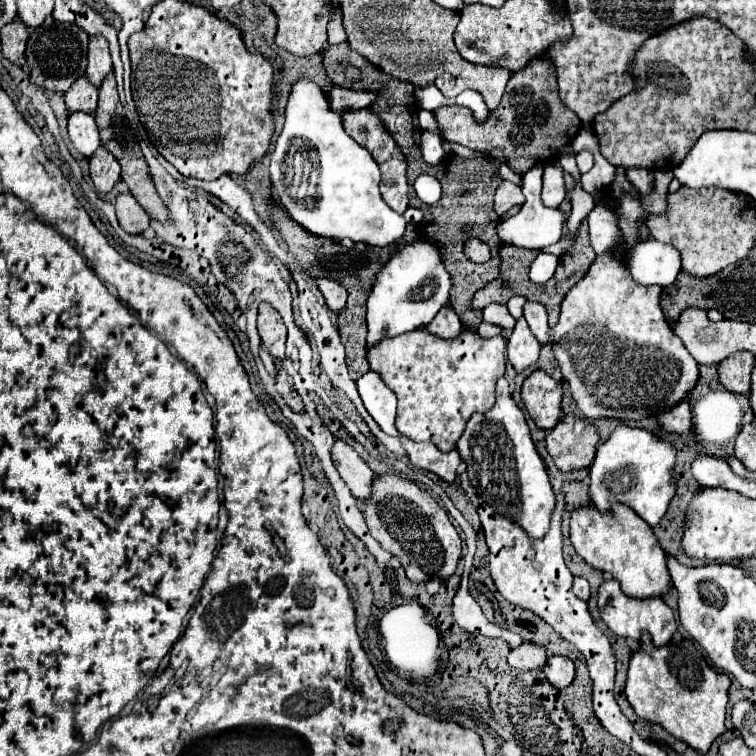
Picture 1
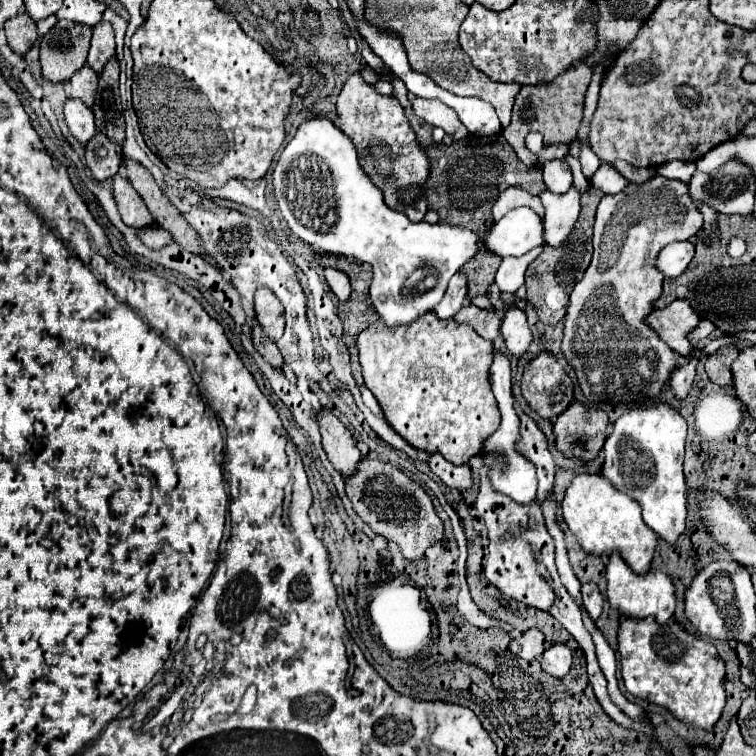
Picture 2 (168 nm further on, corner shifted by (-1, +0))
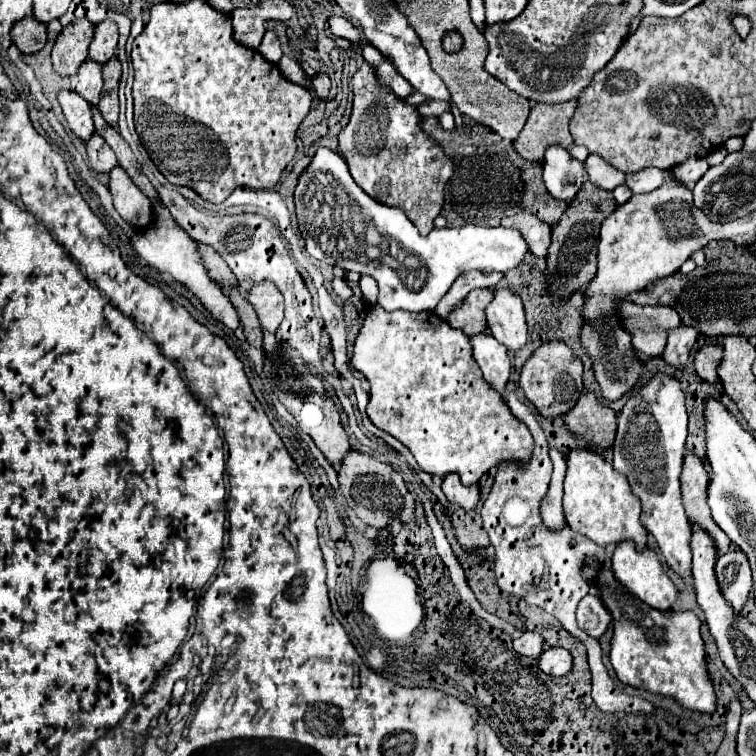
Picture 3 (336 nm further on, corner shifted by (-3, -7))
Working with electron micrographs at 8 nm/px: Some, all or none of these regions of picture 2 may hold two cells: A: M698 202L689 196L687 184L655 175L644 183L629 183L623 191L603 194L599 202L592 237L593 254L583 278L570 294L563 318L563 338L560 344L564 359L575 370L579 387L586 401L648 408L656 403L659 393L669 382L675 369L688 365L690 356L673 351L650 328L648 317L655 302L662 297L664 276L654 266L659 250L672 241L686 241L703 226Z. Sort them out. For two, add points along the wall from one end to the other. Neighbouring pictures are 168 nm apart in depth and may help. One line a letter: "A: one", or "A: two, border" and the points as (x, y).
A: one

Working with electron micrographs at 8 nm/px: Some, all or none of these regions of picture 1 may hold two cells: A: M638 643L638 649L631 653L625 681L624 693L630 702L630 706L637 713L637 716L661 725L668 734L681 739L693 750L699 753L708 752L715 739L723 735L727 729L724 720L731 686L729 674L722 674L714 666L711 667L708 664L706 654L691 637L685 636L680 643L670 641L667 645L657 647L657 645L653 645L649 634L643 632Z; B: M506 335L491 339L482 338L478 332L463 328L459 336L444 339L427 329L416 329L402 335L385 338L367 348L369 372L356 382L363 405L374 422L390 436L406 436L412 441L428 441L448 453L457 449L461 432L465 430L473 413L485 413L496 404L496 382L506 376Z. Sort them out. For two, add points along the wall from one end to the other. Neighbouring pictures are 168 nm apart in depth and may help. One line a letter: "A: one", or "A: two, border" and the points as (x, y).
A: one
B: two, border (369, 371), (376, 372), (396, 397), (394, 423), (399, 435)

